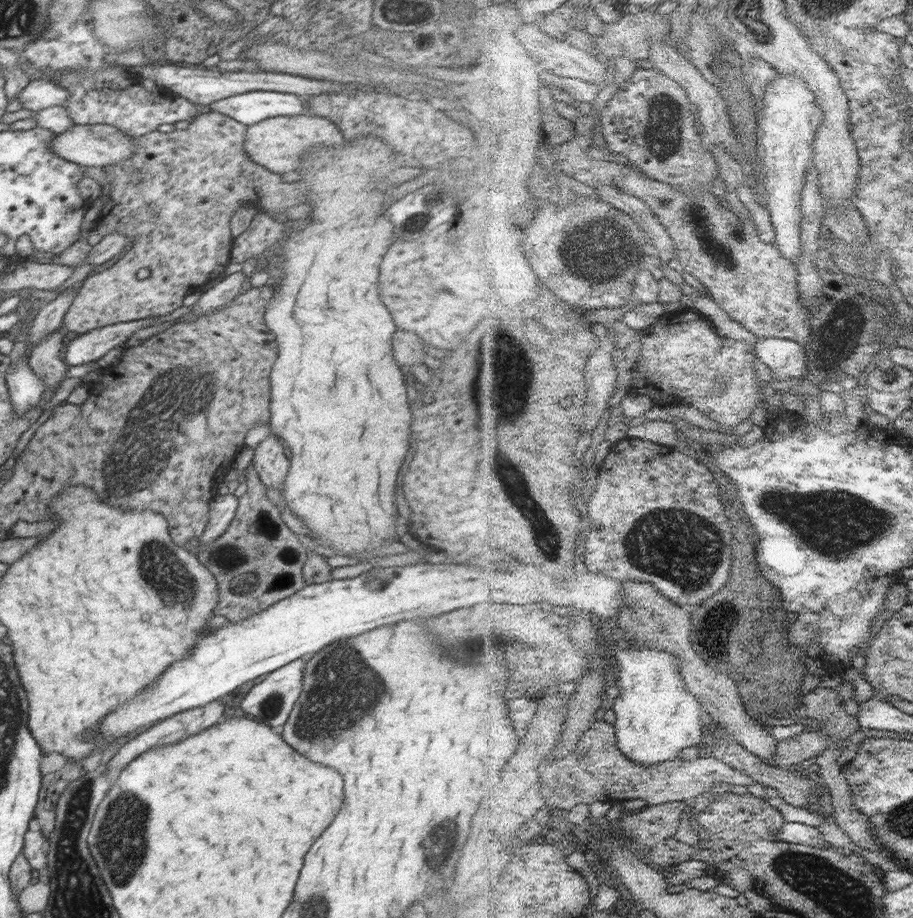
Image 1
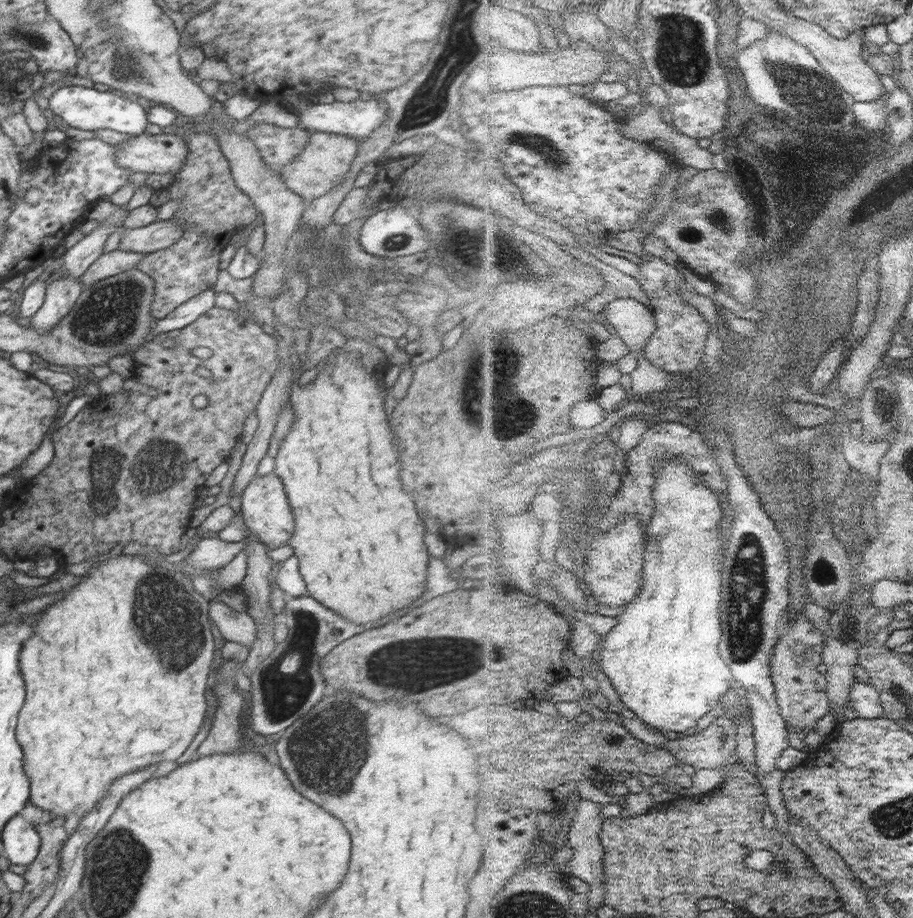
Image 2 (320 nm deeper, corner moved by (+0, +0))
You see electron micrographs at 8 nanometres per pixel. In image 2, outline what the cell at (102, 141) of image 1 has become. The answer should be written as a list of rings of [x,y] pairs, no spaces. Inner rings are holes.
[[[140,134],[130,136],[126,142],[115,145],[117,163],[131,172],[148,174],[177,174],[187,159],[188,149],[185,139],[178,135]]]

